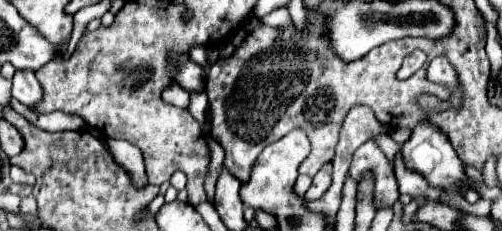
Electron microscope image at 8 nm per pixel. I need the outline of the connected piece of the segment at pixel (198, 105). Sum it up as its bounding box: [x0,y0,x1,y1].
[188,91,208,125]

